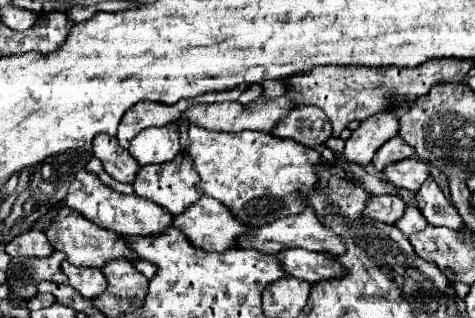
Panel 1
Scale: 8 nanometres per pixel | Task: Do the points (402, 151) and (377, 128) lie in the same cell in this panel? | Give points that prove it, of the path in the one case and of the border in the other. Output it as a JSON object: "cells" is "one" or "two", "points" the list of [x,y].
{"cells":"two","points":[[372,163],[372,158],[374,157],[374,154],[376,154],[376,152],[386,142],[388,142],[390,138],[399,135]]}

